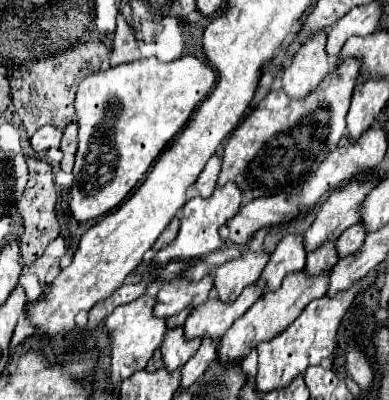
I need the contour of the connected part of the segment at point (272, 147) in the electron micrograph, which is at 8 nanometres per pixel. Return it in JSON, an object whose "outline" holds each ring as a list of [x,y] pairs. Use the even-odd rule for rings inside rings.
{"outline":[[[343,59],[305,99],[291,99],[283,89],[271,89],[229,135],[217,183],[237,183],[245,199],[267,197],[301,187],[343,137],[349,99],[357,77],[361,75],[359,69],[361,59]]]}

